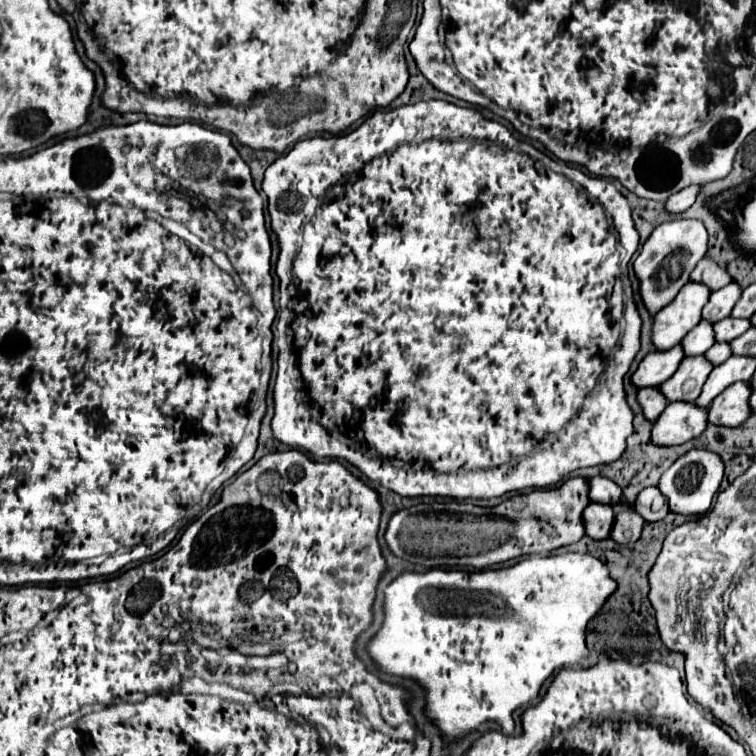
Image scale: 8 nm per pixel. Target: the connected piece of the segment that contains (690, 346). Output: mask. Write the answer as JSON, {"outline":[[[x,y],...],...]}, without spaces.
{"outline":[[[702,319],[692,331],[686,333],[686,337],[682,341],[682,347],[684,347],[686,355],[702,355],[714,343],[716,343],[716,339],[714,339],[714,327],[712,327],[712,323]]]}

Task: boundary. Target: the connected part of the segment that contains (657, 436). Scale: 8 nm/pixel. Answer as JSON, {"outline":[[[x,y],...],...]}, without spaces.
{"outline":[[[692,401],[668,403],[662,415],[654,421],[652,441],[656,445],[682,445],[698,437],[708,425],[708,407]]]}

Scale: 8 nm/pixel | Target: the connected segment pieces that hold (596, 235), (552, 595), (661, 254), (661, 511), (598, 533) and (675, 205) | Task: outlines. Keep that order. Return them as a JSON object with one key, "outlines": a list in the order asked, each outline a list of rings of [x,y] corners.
{"outlines":[[[[430,99],[418,101],[414,105],[402,105],[392,111],[376,111],[370,115],[358,129],[346,135],[332,135],[332,137],[310,137],[298,141],[286,155],[280,155],[264,173],[262,191],[268,197],[268,213],[270,213],[270,227],[278,239],[280,255],[276,263],[276,275],[280,277],[280,359],[278,359],[278,377],[274,385],[274,417],[272,417],[272,433],[274,439],[288,445],[290,449],[300,449],[308,455],[314,455],[316,461],[328,459],[342,459],[354,467],[358,467],[372,483],[392,489],[402,497],[456,497],[456,499],[492,499],[500,497],[508,491],[522,491],[528,487],[550,487],[560,483],[568,473],[582,467],[604,465],[616,461],[624,449],[626,439],[632,435],[632,419],[634,413],[626,401],[624,391],[624,375],[630,369],[638,349],[640,349],[640,329],[642,319],[634,301],[631,280],[628,276],[629,262],[639,246],[639,234],[632,221],[632,211],[626,197],[606,179],[586,175],[576,167],[566,165],[564,161],[552,161],[548,155],[538,151],[534,145],[519,141],[512,132],[500,121],[486,119],[480,109],[474,107],[458,107],[448,101]]],[[[562,553],[562,555],[550,555],[550,557],[526,557],[520,563],[506,567],[506,569],[484,569],[484,571],[442,571],[442,569],[428,569],[426,573],[402,573],[398,575],[384,591],[384,623],[380,627],[380,631],[374,635],[374,639],[368,643],[368,653],[372,657],[372,661],[378,665],[378,669],[386,675],[394,675],[394,677],[404,677],[404,679],[412,679],[416,681],[420,687],[426,687],[426,711],[440,711],[440,721],[432,719],[432,723],[440,723],[440,733],[442,739],[446,743],[452,743],[456,739],[462,739],[466,735],[470,735],[472,731],[476,731],[482,723],[486,721],[496,721],[504,733],[510,731],[510,735],[514,733],[514,711],[520,709],[526,703],[532,703],[538,693],[542,683],[556,671],[562,667],[572,667],[578,665],[582,659],[588,657],[588,647],[586,647],[586,629],[588,629],[588,621],[592,621],[592,617],[602,609],[606,597],[610,597],[614,591],[618,589],[618,583],[610,577],[610,567],[606,563],[602,563],[600,559],[596,559],[594,555],[582,555],[582,553]]],[[[686,219],[686,221],[668,221],[652,231],[648,241],[642,247],[642,253],[634,261],[634,271],[640,279],[642,301],[652,315],[656,315],[662,307],[666,307],[682,285],[688,283],[688,277],[696,263],[708,251],[708,231],[702,221]]],[[[648,487],[644,489],[636,501],[634,501],[634,511],[640,513],[646,521],[660,521],[664,519],[670,509],[668,509],[668,503],[666,503],[666,497],[660,493],[658,487]]],[[[590,503],[584,511],[584,527],[586,535],[592,539],[608,539],[612,531],[612,521],[616,519],[612,505],[604,503]]],[[[692,185],[692,187],[682,189],[680,193],[674,193],[674,195],[666,201],[666,209],[672,211],[672,213],[686,211],[686,209],[696,201],[698,193],[700,193],[700,185]]]]}

